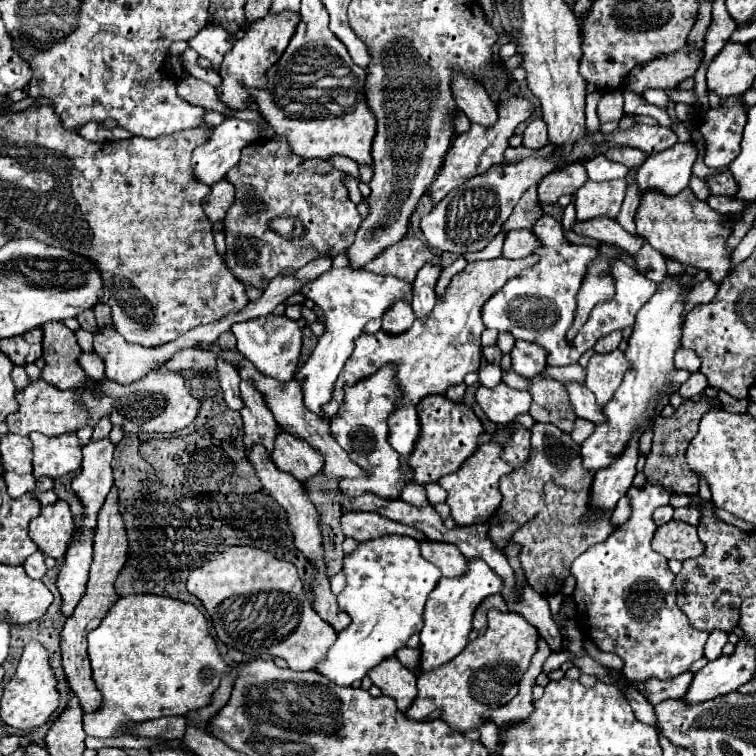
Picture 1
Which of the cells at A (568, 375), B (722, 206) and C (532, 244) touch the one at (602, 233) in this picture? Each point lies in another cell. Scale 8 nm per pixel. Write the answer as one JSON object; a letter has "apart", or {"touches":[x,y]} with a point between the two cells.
{"A":"apart","B":"apart","C":"apart"}

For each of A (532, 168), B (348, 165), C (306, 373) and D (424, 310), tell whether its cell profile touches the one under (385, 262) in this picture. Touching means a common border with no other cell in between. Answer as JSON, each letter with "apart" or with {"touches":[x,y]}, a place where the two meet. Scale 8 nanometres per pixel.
{"A":{"touches":[431,247]},"B":"apart","C":{"touches":[388,275]},"D":{"touches":[422,268]}}

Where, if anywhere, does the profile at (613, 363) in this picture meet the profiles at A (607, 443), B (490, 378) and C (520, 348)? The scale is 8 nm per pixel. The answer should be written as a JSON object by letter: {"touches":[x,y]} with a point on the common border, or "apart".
{"A":{"touches":[623,377]},"B":"apart","C":"apart"}

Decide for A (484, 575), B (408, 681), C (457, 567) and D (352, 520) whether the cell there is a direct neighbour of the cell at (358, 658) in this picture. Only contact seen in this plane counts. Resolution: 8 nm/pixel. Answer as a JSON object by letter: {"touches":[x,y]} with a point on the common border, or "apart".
{"A":{"touches":[425,605]},"B":{"touches":[380,662]},"C":{"touches":[429,561]},"D":{"touches":[392,534]}}

